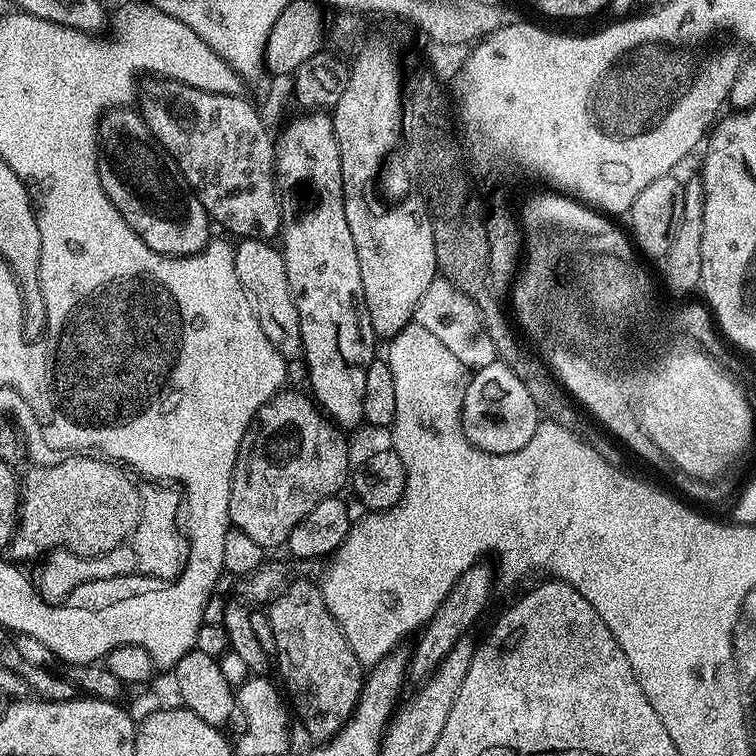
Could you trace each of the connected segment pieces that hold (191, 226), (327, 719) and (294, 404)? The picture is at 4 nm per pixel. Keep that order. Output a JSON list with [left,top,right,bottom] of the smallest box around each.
[[96,106,210,256],[266,580,366,742],[228,390,350,550]]

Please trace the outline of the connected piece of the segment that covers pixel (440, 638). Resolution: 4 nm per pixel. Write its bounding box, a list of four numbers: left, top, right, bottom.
[410,562,494,682]

